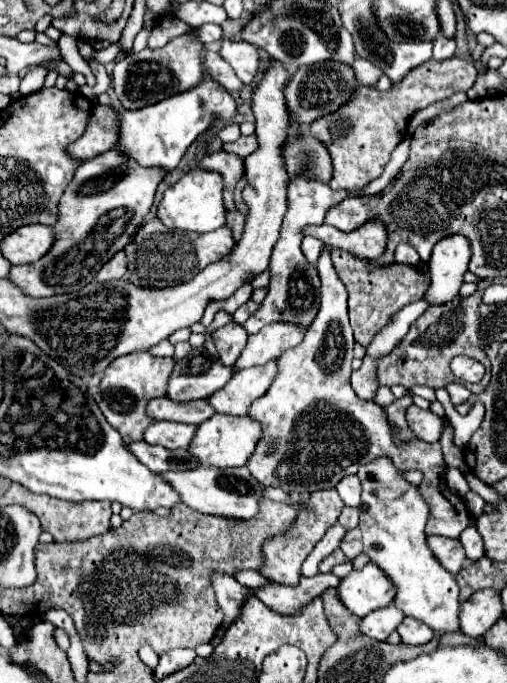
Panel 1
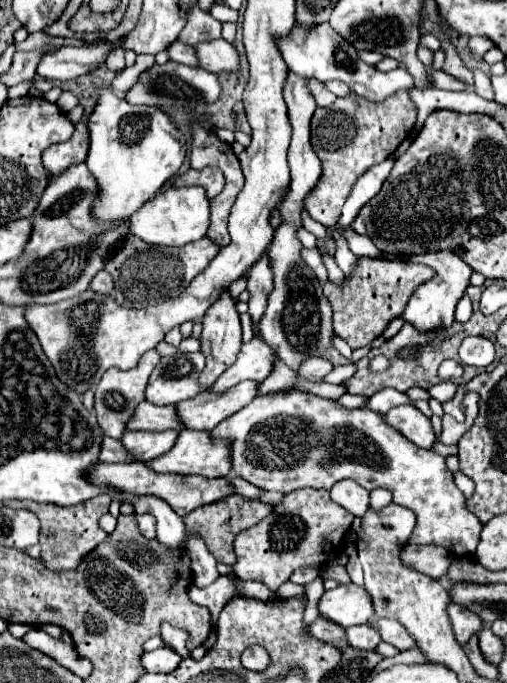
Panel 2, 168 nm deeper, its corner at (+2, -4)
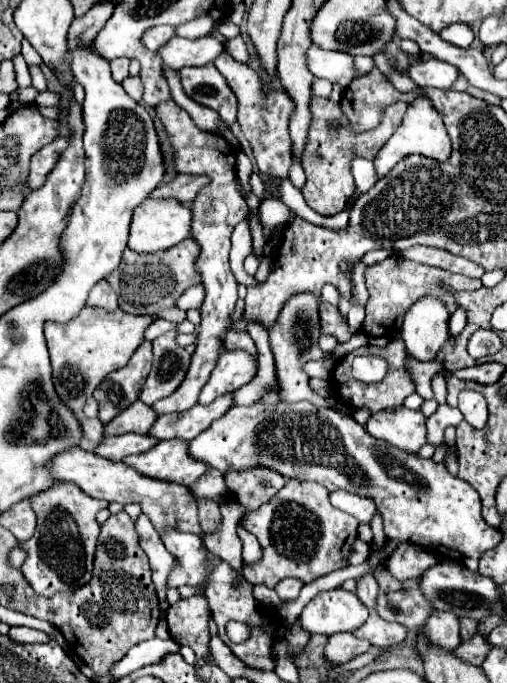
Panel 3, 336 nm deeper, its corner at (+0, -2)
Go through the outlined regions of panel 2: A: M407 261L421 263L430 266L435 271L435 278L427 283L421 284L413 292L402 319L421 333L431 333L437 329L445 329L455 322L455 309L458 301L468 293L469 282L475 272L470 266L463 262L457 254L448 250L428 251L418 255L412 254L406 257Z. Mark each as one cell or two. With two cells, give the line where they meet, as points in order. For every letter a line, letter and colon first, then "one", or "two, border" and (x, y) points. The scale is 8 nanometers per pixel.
A: one

